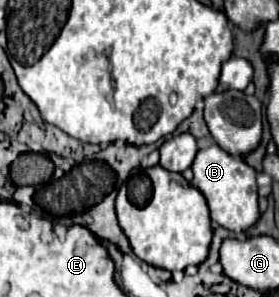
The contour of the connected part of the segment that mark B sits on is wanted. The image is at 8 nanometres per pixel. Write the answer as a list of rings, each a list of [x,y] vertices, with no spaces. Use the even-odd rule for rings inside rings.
[[[212,144],[208,148],[200,148],[194,162],[194,180],[192,184],[204,194],[208,206],[210,206],[210,218],[216,220],[220,226],[242,232],[250,228],[258,218],[258,188],[256,188],[256,170],[248,166],[242,158],[228,154],[218,144]]]

